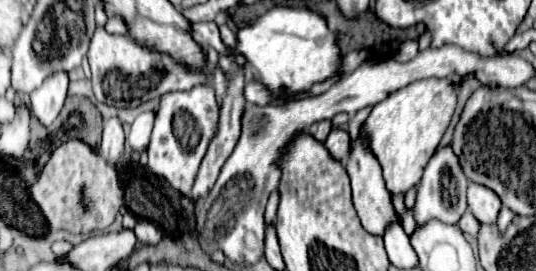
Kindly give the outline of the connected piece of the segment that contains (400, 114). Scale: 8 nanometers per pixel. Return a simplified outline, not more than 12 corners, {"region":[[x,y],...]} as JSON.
{"region":[[415,80],[361,126],[391,194],[419,184],[457,88]]}

